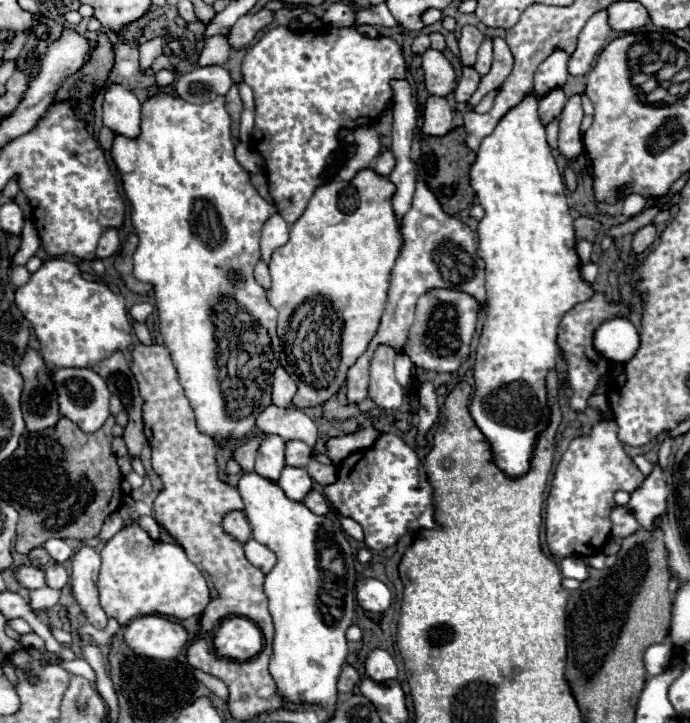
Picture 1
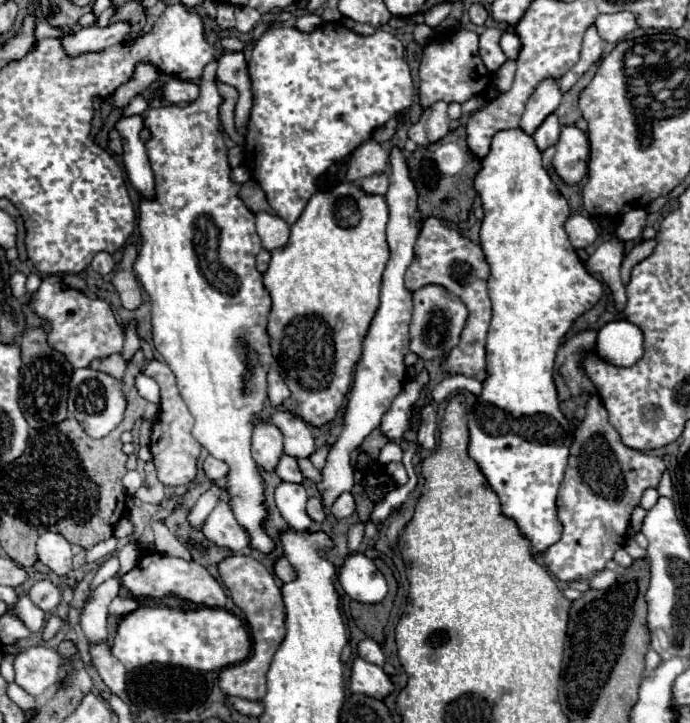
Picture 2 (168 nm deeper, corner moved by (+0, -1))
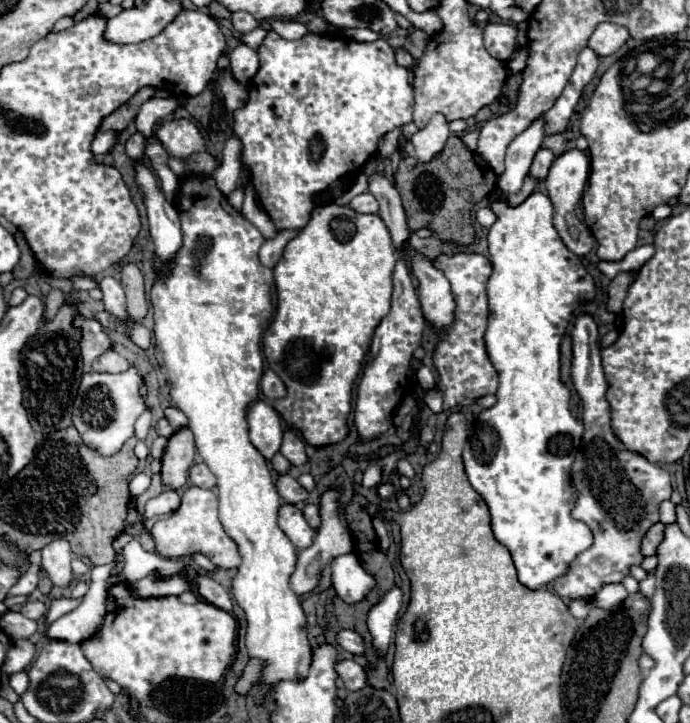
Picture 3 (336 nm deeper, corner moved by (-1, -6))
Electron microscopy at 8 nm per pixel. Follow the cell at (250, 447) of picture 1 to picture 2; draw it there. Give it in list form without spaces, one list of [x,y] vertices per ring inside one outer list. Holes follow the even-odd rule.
[[[207,457],[205,461],[203,461],[203,471],[205,471],[205,475],[211,479],[211,481],[217,481],[217,479],[223,479],[225,475],[227,475],[227,465],[223,463],[223,461],[217,461],[217,459],[213,459],[213,457]]]

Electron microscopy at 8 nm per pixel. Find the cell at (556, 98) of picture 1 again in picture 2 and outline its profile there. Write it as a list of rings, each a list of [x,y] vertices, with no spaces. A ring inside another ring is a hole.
[[[549,115],[549,117],[543,121],[543,125],[535,131],[533,141],[535,141],[535,145],[537,145],[539,151],[545,151],[547,147],[551,147],[551,145],[557,143],[559,133],[561,133],[561,125],[559,125],[557,117],[555,117],[555,115]]]

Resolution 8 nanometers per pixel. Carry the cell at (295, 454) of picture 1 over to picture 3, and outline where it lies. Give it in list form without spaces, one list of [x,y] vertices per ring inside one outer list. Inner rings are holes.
[[[290,474],[278,476],[276,488],[278,488],[278,494],[284,498],[284,502],[290,502],[290,504],[300,504],[300,502],[306,502],[308,498],[308,492]]]

